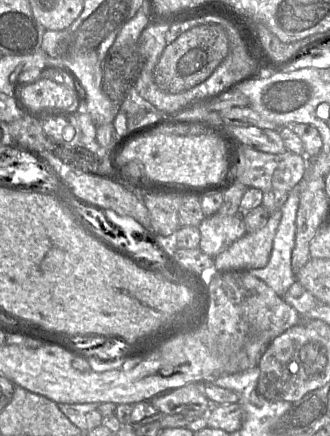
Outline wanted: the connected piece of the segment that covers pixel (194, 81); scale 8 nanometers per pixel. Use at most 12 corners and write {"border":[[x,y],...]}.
{"border":[[195,26],[164,48],[154,81],[168,93],[206,81],[227,56],[222,26]]}

